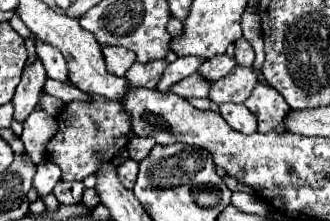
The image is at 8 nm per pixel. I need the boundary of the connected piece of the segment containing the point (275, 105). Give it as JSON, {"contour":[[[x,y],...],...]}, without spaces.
{"contour":[[[258,82],[244,104],[258,118],[258,132],[284,132],[282,120],[290,112],[290,106],[272,86]]]}

